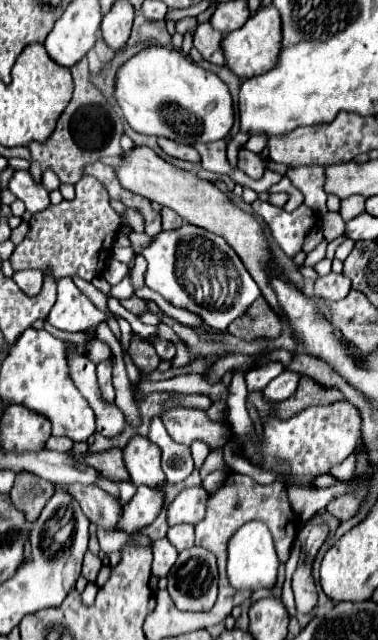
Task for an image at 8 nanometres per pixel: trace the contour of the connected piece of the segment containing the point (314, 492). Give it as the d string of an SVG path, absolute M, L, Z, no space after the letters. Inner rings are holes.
M353 481L335 483L335 485L327 487L327 489L311 489L311 487L301 487L301 485L291 485L287 489L287 493L289 493L289 501L291 501L293 511L303 521L309 521L309 517L313 517L315 513L319 513L321 509L327 507L331 497L349 491L353 485L355 485Z

